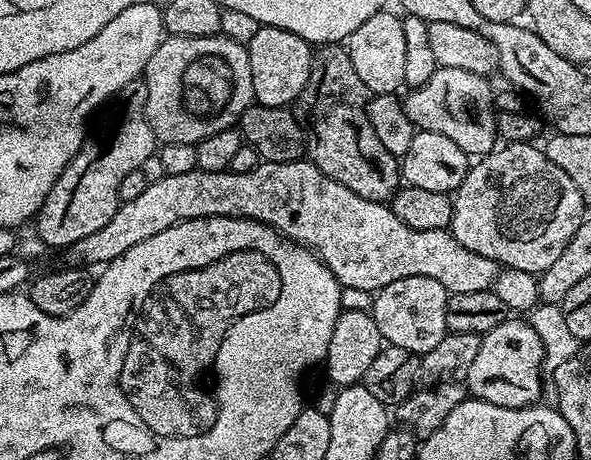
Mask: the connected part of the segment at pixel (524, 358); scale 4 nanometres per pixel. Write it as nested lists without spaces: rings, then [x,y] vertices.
[[[510,316],[503,324],[481,335],[479,353],[475,355],[475,360],[471,360],[471,372],[467,372],[465,384],[472,397],[487,404],[522,410],[540,399],[537,397],[541,394],[541,370],[545,356],[539,333],[531,322],[520,322],[517,318],[520,317]]]

